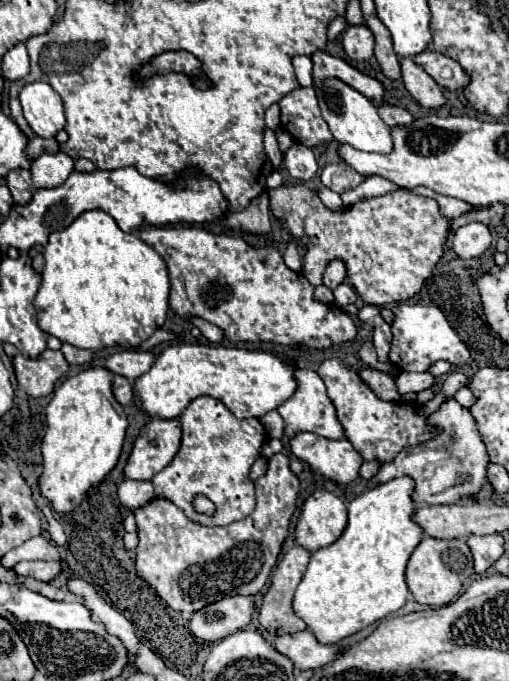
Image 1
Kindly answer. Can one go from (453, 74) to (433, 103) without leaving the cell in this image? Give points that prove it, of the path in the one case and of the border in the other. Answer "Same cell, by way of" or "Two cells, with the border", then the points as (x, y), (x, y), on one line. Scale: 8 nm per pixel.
Two cells, with the border (413, 58), (413, 61), (416, 61), (417, 65), (421, 65), (442, 88)

